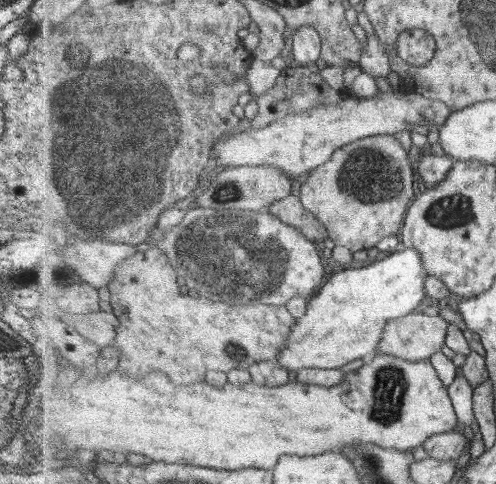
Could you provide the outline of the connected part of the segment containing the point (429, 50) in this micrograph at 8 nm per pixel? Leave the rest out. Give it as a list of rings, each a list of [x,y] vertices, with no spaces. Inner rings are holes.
[[[404,30],[400,33],[397,51],[402,62],[412,68],[427,66],[436,57],[435,38],[425,30]]]

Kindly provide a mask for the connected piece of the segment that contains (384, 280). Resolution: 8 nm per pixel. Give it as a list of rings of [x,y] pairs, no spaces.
[[[406,247],[367,266],[333,274],[321,292],[309,299],[307,313],[297,319],[289,342],[275,361],[294,378],[304,370],[339,369],[356,360],[370,359],[381,344],[387,320],[417,312],[427,303],[423,286],[429,274],[421,252]]]

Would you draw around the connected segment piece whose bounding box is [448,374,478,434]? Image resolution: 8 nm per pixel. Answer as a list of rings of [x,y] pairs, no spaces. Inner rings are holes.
[[[462,374],[456,376],[454,381],[448,386],[449,396],[453,402],[455,412],[457,412],[457,424],[453,429],[462,434],[462,428],[465,430],[467,426],[478,422],[474,412],[474,398],[476,387],[473,388],[467,378]]]

